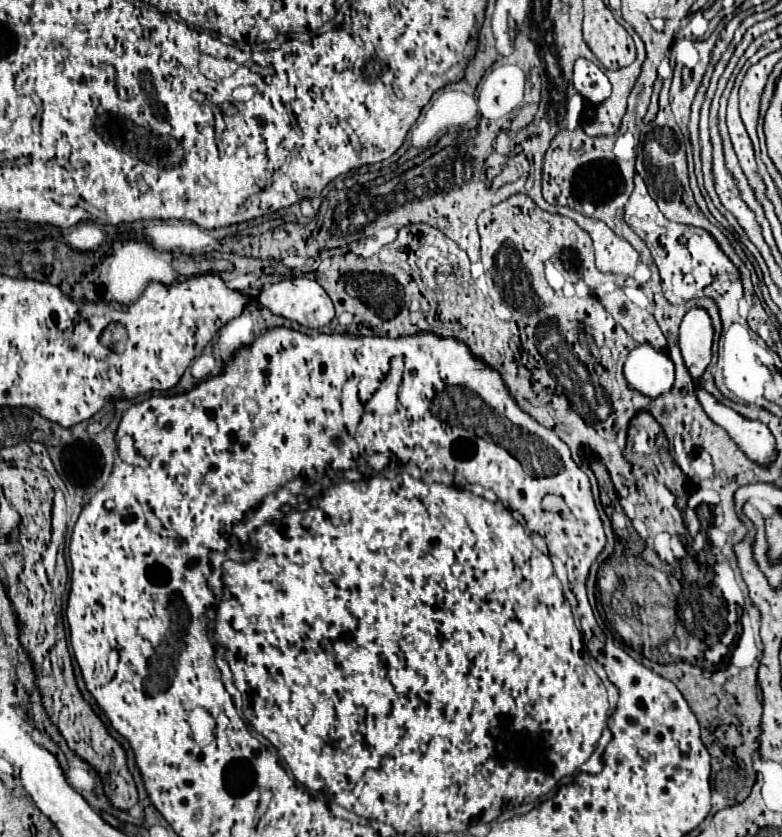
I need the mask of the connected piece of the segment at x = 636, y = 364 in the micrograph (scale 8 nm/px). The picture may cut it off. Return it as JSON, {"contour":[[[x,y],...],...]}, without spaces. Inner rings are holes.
{"contour":[[[643,344],[629,352],[625,360],[625,378],[631,388],[657,398],[673,386],[673,362],[663,350]]]}

